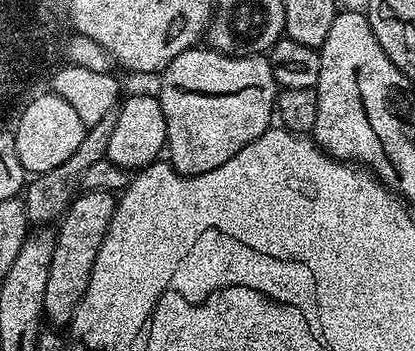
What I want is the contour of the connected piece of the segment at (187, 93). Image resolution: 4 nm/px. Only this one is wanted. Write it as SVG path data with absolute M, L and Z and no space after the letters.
M192 48L172 60L158 79L157 97L167 125L166 157L179 174L188 176L213 172L225 160L237 156L245 144L257 140L272 125L277 87L273 68L266 57L257 54L232 56L210 48Z

